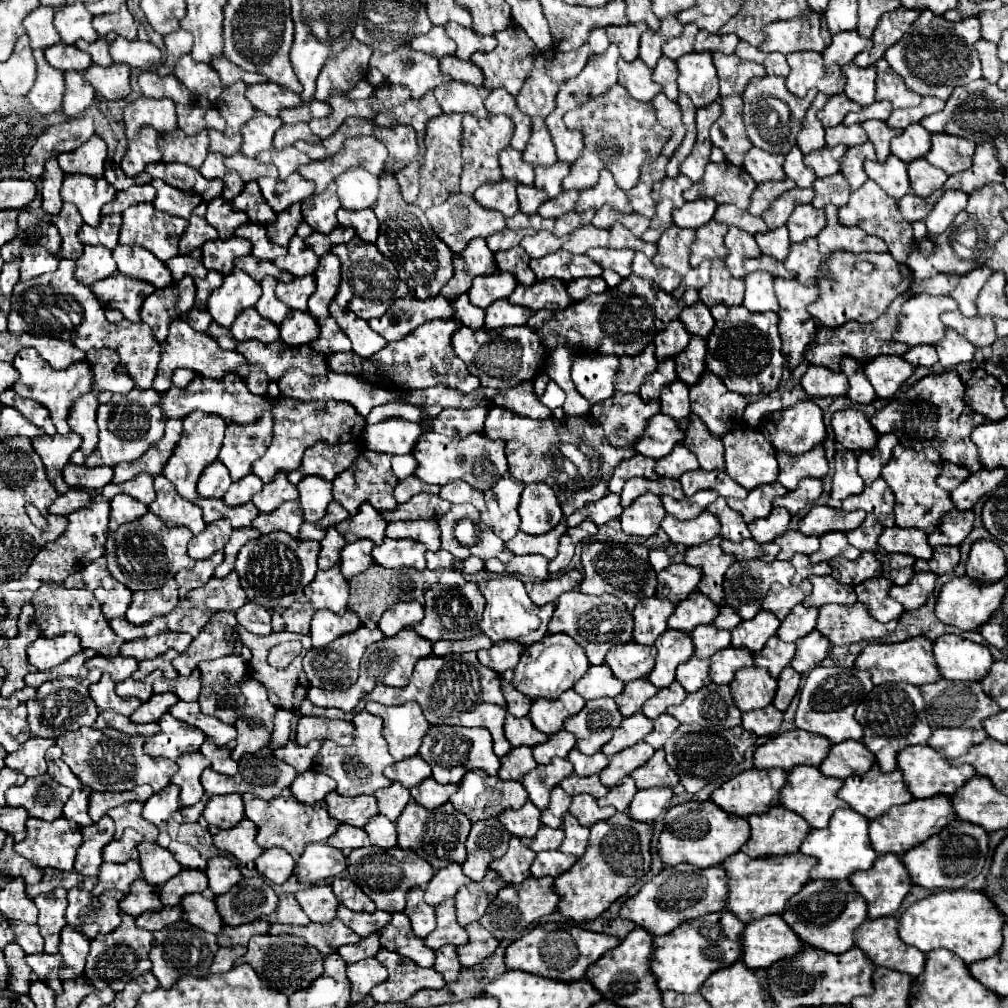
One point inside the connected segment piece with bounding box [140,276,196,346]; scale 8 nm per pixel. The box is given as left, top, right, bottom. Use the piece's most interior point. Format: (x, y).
(158, 310)

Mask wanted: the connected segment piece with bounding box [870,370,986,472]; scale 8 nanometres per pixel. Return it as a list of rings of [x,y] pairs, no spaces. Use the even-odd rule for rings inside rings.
[[[942,372],[934,376],[926,376],[918,380],[908,392],[900,392],[896,400],[888,402],[882,412],[876,412],[870,422],[878,434],[892,432],[898,436],[900,444],[910,446],[912,450],[924,450],[934,448],[940,452],[940,456],[946,462],[962,464],[970,472],[978,472],[982,468],[978,450],[974,442],[970,440],[970,432],[974,426],[980,426],[986,422],[982,414],[976,414],[966,402],[964,402],[966,386],[960,380],[960,376],[952,372]],[[946,386],[946,390],[944,390]]]

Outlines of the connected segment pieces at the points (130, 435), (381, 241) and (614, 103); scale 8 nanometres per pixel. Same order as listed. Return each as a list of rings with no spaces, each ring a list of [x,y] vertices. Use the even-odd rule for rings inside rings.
[[[132,388],[128,394],[112,394],[110,402],[98,406],[98,428],[100,428],[100,442],[96,450],[86,458],[88,468],[96,466],[110,466],[114,468],[120,462],[134,462],[138,460],[156,440],[164,434],[166,414],[162,414],[160,394],[150,390]]]
[[[384,172],[380,176],[380,194],[378,194],[374,212],[376,212],[376,218],[380,220],[380,234],[376,240],[376,248],[388,260],[392,260],[392,264],[396,266],[396,270],[400,274],[400,280],[408,284],[410,294],[414,294],[414,298],[422,298],[422,300],[438,296],[442,286],[454,276],[452,252],[434,234],[424,212],[402,200],[398,182],[396,182],[394,174],[390,174],[390,172]]]
[[[616,84],[604,96],[588,100],[584,106],[568,112],[564,122],[572,130],[580,130],[584,136],[584,154],[572,164],[570,174],[562,182],[562,190],[588,190],[596,186],[598,174],[604,166],[620,166],[620,184],[622,188],[632,188],[638,182],[640,166],[660,154],[664,142],[670,138],[670,130],[662,128],[654,118],[654,106],[650,102],[638,102]]]

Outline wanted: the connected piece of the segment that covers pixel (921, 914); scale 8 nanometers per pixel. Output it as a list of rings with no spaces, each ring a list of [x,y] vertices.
[[[940,890],[924,900],[914,902],[906,908],[906,912],[900,918],[900,938],[908,944],[918,948],[920,952],[930,952],[938,948],[952,950],[956,956],[960,956],[966,964],[990,958],[998,954],[1002,948],[1002,928],[1004,918],[994,910],[994,902],[986,898],[986,892],[982,890]]]

